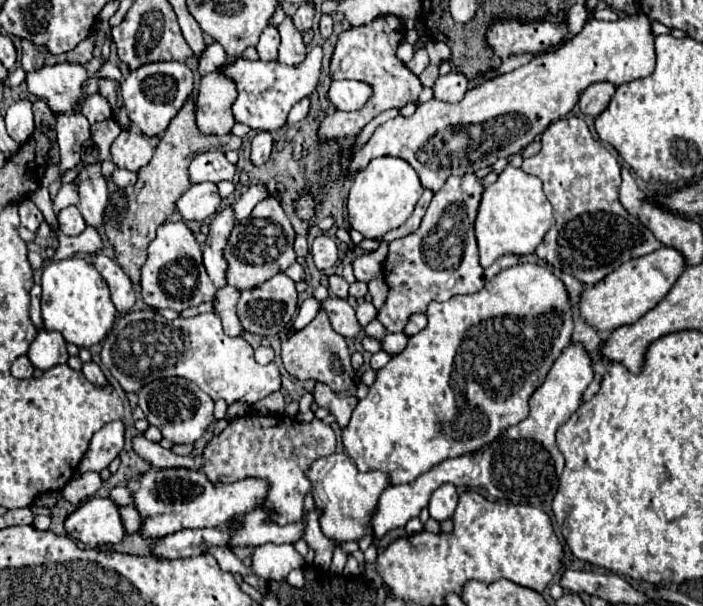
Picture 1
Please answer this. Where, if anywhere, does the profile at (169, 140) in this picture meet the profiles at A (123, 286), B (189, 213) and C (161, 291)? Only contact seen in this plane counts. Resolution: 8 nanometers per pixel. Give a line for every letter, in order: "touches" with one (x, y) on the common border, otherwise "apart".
A: touches (123, 271)
B: touches (181, 196)
C: touches (146, 252)

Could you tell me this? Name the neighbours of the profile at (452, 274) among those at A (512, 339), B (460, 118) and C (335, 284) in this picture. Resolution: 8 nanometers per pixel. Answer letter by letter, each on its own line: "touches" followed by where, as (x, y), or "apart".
A: touches (472, 292)
B: touches (450, 176)
C: apart

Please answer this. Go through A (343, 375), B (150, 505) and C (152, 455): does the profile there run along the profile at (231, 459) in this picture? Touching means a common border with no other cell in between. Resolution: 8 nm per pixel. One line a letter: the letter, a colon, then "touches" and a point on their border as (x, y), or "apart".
A: apart
B: touches (238, 480)
C: touches (203, 461)

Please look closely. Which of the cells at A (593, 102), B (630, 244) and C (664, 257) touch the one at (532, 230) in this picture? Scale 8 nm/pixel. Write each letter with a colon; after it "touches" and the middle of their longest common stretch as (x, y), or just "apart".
A: apart
B: touches (547, 200)
C: apart

